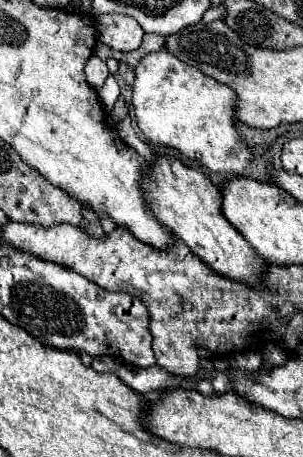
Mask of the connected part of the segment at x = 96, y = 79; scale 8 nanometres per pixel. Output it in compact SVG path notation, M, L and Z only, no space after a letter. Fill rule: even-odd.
M91 56L85 64L85 78L91 84L91 88L99 90L103 86L103 82L107 80L107 76L109 76L109 70L107 70L105 62L99 56Z

